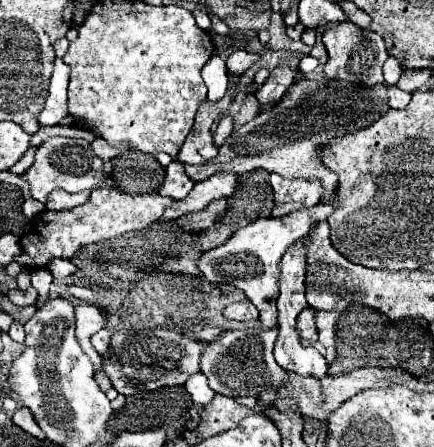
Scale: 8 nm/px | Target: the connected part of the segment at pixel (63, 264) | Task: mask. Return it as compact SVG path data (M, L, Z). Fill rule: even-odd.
M52 259L46 267L48 267L48 269L58 269L58 271L56 271L58 277L68 277L68 275L78 273L78 267L74 267L68 259Z

